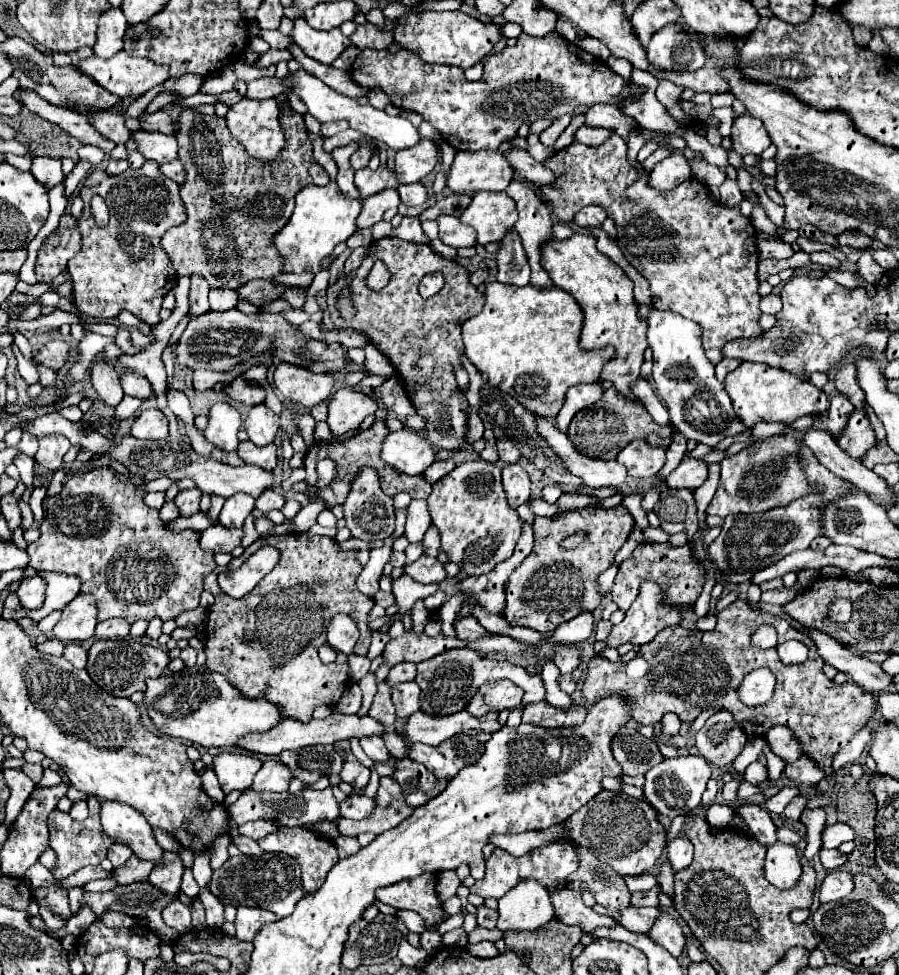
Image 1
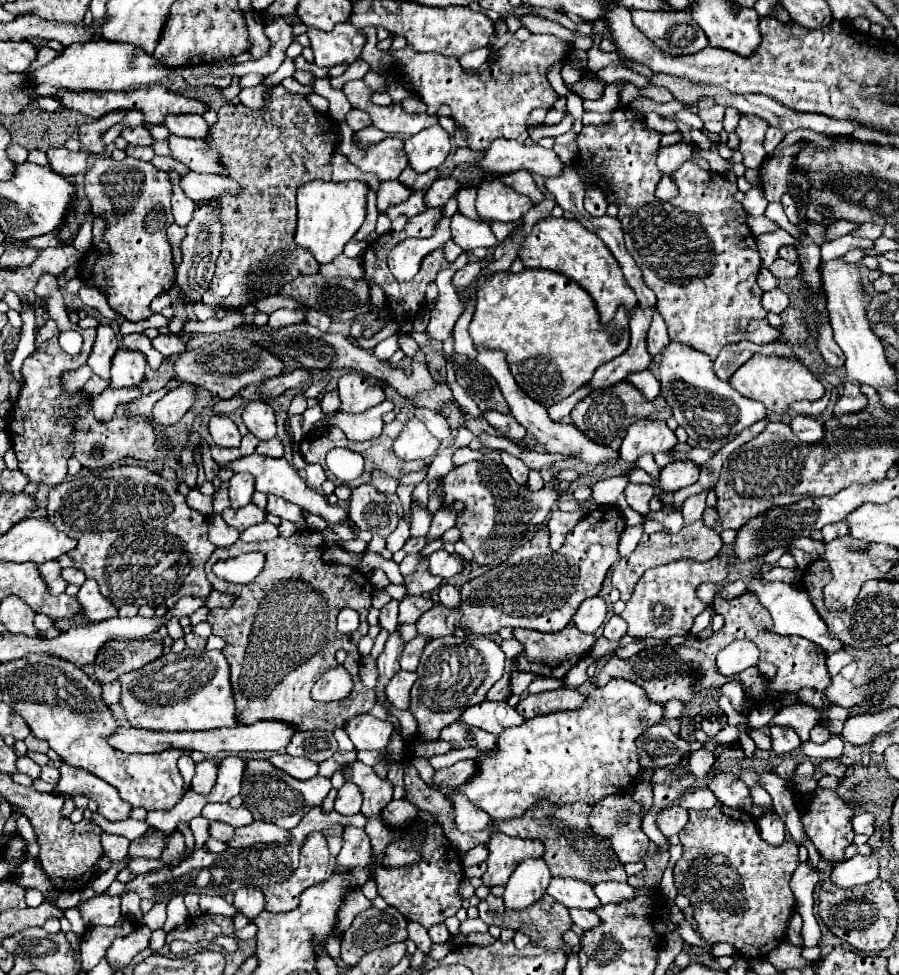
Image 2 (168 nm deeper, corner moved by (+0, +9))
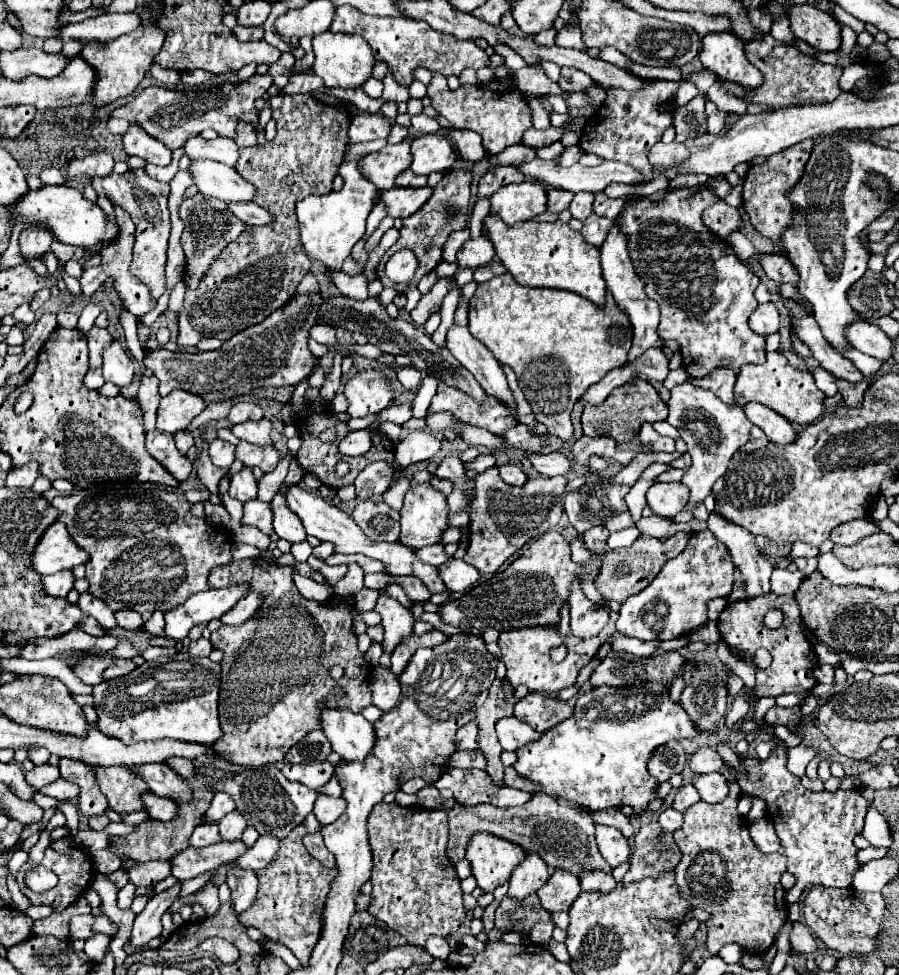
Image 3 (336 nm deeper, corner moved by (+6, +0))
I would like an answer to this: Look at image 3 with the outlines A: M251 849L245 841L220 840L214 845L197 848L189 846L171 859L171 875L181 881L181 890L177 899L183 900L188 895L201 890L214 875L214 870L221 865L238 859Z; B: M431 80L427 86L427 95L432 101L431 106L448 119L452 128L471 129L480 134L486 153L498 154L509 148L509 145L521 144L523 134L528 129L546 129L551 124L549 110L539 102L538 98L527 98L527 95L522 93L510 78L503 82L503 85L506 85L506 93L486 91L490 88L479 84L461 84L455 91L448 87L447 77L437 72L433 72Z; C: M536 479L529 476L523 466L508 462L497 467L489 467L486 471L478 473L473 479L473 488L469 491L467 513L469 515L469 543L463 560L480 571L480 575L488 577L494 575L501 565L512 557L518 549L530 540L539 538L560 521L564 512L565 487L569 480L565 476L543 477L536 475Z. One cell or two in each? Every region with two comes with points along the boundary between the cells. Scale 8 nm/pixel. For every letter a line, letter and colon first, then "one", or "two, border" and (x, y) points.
A: two, border (212, 870), (196, 876), (181, 880)
B: two, border (529, 98), (528, 104), (531, 110), (532, 127)
C: two, border (499, 467), (499, 476), (508, 484), (523, 484), (529, 476)

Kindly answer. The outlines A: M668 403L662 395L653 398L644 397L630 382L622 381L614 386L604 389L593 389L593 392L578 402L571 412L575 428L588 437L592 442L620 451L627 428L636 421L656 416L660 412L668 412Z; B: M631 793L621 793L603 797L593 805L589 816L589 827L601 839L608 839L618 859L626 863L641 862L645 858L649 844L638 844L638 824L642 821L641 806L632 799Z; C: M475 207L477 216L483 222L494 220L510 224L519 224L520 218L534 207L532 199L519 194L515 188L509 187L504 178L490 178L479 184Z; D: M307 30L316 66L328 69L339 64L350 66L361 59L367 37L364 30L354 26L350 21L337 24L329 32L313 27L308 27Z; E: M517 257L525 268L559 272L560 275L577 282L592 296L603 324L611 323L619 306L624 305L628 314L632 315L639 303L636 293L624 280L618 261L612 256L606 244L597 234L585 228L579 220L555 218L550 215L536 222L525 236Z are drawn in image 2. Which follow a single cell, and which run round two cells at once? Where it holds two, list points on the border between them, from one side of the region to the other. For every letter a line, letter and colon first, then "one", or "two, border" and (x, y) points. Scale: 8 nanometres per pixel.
A: one
B: one
C: one
D: one
E: one

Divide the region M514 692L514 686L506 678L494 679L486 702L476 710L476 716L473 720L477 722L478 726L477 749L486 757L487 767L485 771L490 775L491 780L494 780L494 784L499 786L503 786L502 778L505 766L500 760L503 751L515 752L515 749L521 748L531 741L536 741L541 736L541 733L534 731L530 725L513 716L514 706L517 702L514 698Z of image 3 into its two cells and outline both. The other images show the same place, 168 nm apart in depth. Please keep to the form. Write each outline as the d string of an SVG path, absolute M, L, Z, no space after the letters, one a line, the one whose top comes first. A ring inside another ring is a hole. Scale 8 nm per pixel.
M506 678L494 679L486 702L476 710L473 721L477 722L478 750L486 757L487 771L495 785L503 786L504 764L500 760L503 753L495 733L495 724L503 717L513 716L514 706L517 702L514 686Z
M514 716L503 717L496 722L495 733L502 750L513 752L526 743L538 740L541 736L541 733L534 731L530 725L519 721Z

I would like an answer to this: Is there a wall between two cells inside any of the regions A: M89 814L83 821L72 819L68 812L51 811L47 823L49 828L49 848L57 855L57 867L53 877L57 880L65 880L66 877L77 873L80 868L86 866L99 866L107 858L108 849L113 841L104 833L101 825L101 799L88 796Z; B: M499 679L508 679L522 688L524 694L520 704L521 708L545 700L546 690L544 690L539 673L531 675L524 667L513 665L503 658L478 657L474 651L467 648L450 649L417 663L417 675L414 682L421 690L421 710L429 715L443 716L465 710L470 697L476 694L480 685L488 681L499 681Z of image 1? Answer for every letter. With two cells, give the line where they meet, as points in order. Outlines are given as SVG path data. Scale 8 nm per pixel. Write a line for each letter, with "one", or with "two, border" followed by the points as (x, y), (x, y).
A: one
B: one

